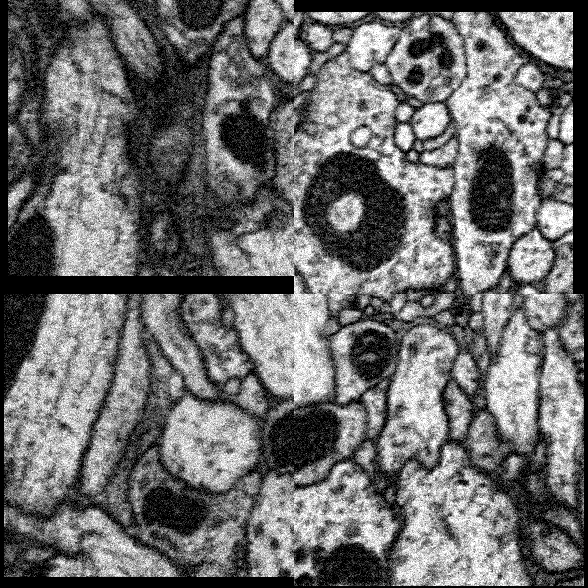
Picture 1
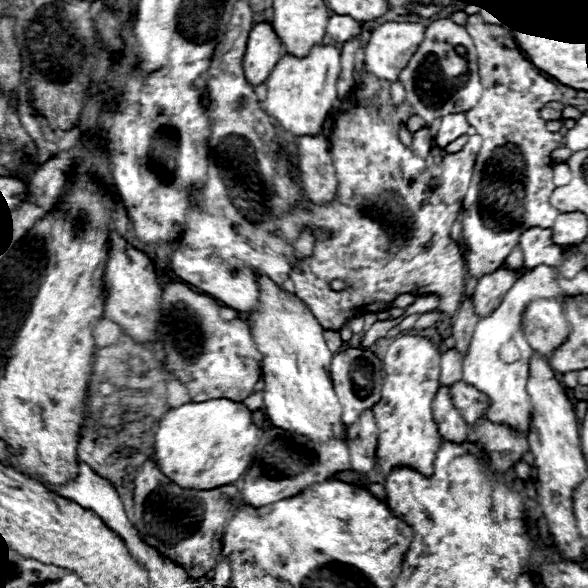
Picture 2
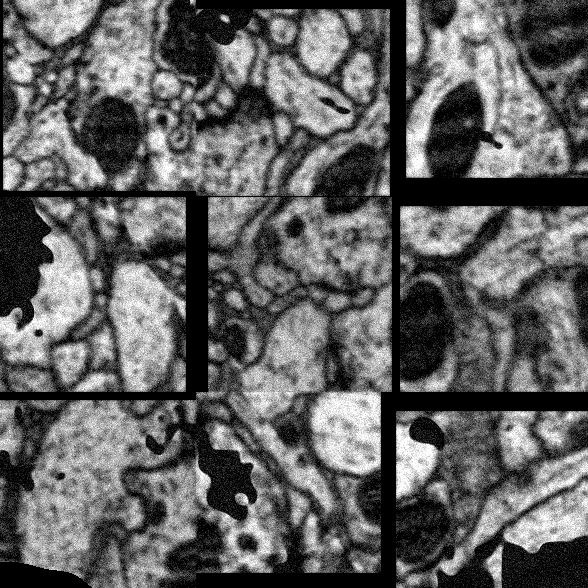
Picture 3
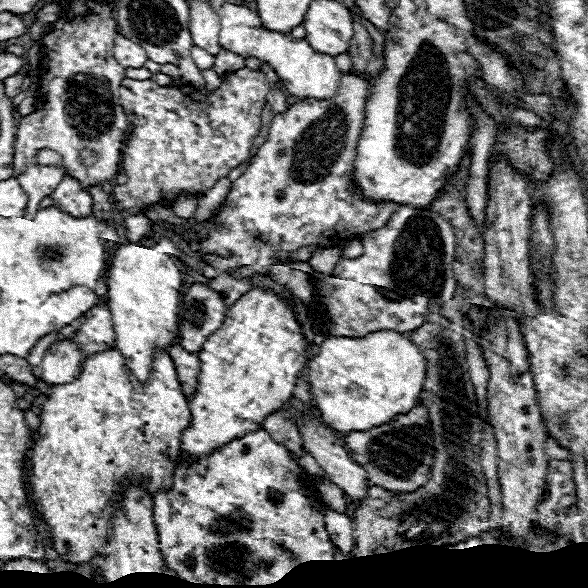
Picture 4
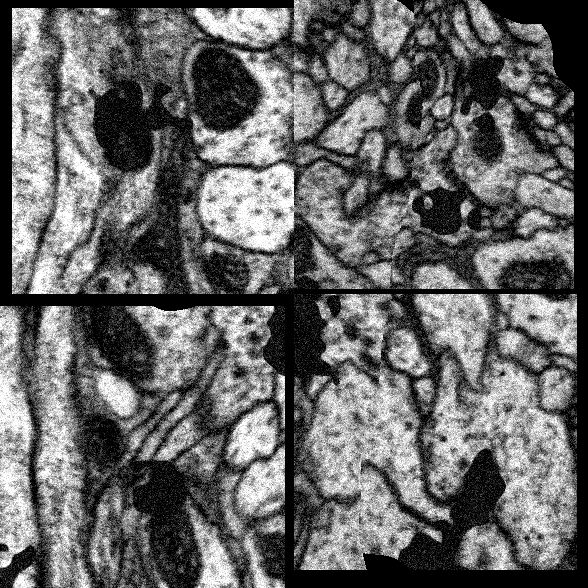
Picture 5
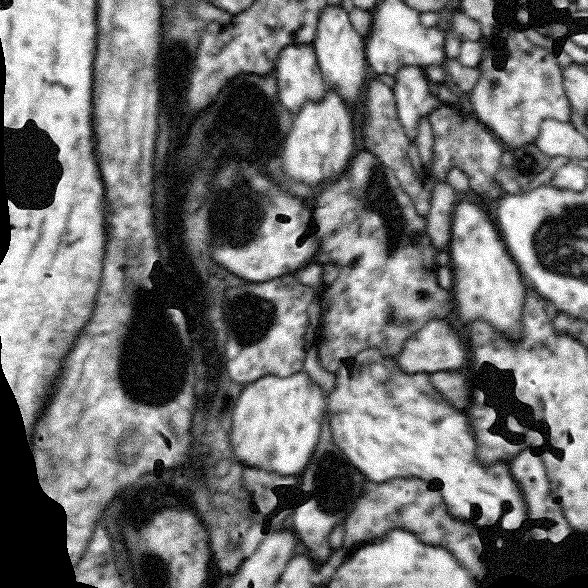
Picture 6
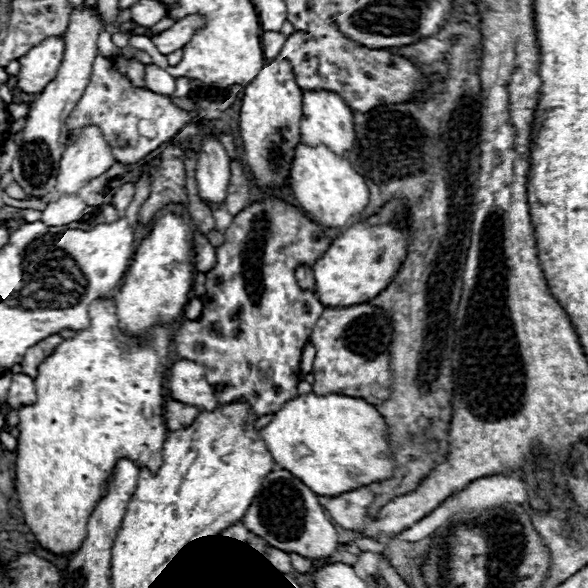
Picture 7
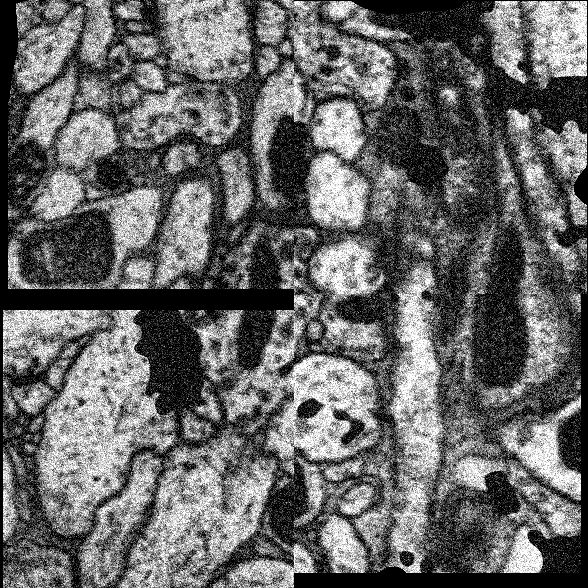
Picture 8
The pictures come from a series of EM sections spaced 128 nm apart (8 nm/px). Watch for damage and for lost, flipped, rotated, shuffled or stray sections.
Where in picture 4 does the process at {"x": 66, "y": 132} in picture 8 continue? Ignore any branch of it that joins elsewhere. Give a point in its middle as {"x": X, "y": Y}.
{"x": 38, "y": 181}

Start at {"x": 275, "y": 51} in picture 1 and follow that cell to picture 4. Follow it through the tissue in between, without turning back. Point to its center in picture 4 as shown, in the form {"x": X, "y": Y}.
{"x": 308, "y": 75}

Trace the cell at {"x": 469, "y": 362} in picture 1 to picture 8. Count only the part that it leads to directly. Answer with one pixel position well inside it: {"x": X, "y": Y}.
{"x": 32, "y": 396}

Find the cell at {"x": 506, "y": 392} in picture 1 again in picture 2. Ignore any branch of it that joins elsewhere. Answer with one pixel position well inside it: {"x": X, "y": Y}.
{"x": 506, "y": 383}

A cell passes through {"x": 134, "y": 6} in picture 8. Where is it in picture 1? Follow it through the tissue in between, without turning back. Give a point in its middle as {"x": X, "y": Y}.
{"x": 371, "y": 44}

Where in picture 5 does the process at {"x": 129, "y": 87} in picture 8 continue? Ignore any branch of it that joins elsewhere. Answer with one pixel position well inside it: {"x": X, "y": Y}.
{"x": 445, "y": 29}

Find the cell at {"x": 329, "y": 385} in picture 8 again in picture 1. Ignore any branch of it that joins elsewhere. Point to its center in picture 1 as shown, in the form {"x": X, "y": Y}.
{"x": 211, "y": 445}

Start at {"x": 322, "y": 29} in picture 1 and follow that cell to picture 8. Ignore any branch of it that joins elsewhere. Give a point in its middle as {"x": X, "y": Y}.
{"x": 267, "y": 60}

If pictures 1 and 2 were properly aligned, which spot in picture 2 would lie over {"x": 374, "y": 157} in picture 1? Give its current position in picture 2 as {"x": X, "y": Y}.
{"x": 396, "y": 178}

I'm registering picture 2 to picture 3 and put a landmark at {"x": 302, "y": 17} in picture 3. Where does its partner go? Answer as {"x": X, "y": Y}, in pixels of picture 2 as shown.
{"x": 322, "y": 11}

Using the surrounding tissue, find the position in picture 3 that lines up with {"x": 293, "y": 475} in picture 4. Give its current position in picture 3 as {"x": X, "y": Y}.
{"x": 261, "y": 489}

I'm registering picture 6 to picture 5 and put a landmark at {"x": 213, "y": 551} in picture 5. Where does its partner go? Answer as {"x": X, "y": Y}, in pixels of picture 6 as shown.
{"x": 279, "y": 193}

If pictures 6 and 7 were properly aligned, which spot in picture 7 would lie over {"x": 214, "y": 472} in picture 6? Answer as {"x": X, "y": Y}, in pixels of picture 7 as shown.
{"x": 425, "y": 487}

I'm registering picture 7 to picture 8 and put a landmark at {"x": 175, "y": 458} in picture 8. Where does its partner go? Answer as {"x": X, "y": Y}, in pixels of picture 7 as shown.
{"x": 160, "y": 452}

